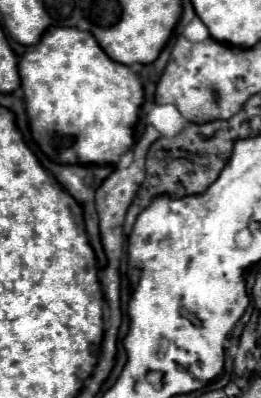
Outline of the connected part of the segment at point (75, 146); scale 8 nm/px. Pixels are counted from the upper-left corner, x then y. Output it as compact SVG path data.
M76 27L46 29L44 37L36 45L29 47L20 58L18 70L22 77L22 91L32 137L54 163L114 165L118 163L122 153L132 149L134 125L138 121L138 111L144 103L140 77L128 65L112 61L100 49L90 31L80 31Z

